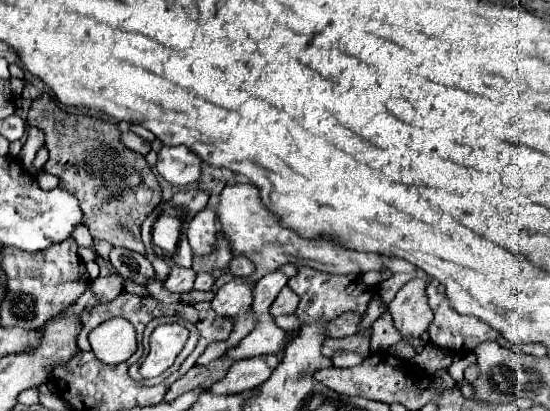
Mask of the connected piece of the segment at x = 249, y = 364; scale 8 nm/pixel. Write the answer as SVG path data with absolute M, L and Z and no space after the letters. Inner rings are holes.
M260 355L260 357L250 357L250 359L240 359L234 361L232 369L228 369L226 377L210 389L212 393L242 393L246 389L254 389L262 385L272 371L278 367L282 361L280 355Z

